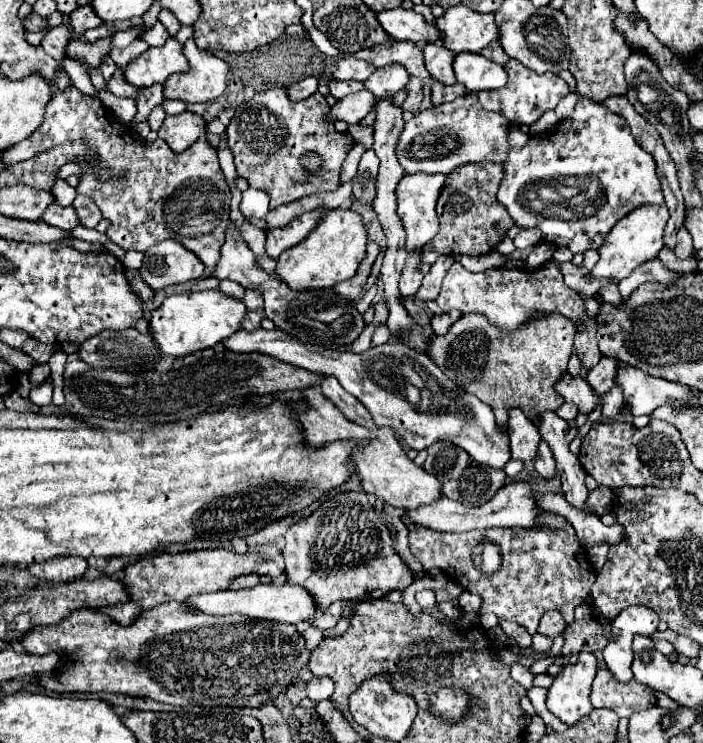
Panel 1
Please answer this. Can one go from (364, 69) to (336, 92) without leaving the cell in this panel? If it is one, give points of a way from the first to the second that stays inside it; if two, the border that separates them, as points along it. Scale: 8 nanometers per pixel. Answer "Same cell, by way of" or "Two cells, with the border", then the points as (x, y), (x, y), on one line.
Two cells, with the border (332, 79), (340, 81), (356, 80), (364, 83)

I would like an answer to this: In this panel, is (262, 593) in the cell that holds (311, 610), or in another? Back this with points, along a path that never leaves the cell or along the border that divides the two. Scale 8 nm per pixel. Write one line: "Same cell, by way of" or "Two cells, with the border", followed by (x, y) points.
Same cell, by way of (289, 597)

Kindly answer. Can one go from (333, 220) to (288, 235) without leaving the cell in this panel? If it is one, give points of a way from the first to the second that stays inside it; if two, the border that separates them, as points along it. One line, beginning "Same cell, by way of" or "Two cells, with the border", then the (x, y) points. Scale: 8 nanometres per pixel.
Two cells, with the border (276, 259), (285, 250), (289, 250), (289, 248), (293, 248), (293, 246), (305, 240), (316, 228), (316, 225), (321, 222), (326, 211)

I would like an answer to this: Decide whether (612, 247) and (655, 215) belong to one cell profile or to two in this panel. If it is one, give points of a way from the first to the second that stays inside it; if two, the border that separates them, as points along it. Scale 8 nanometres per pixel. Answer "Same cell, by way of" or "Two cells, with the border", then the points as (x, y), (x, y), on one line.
Same cell, by way of (627, 247)

